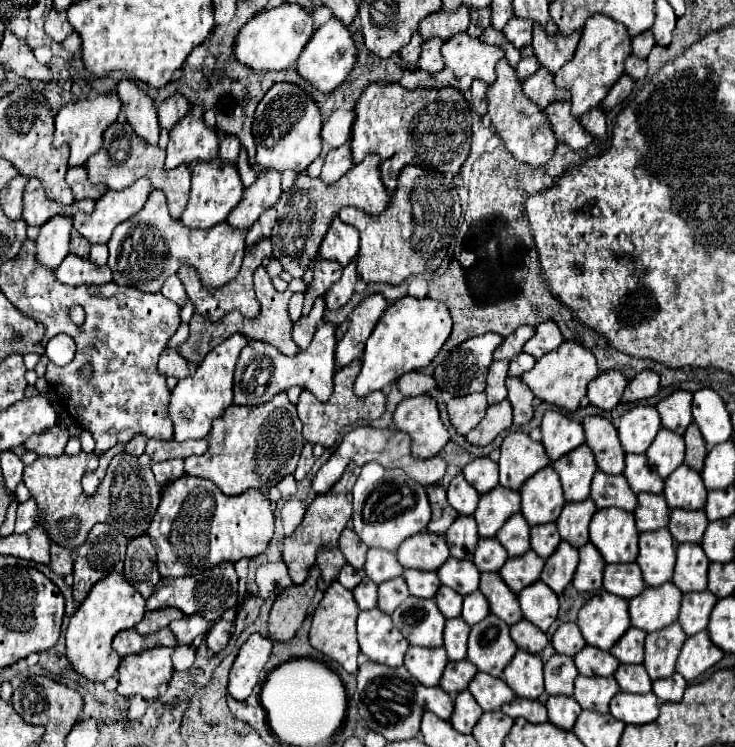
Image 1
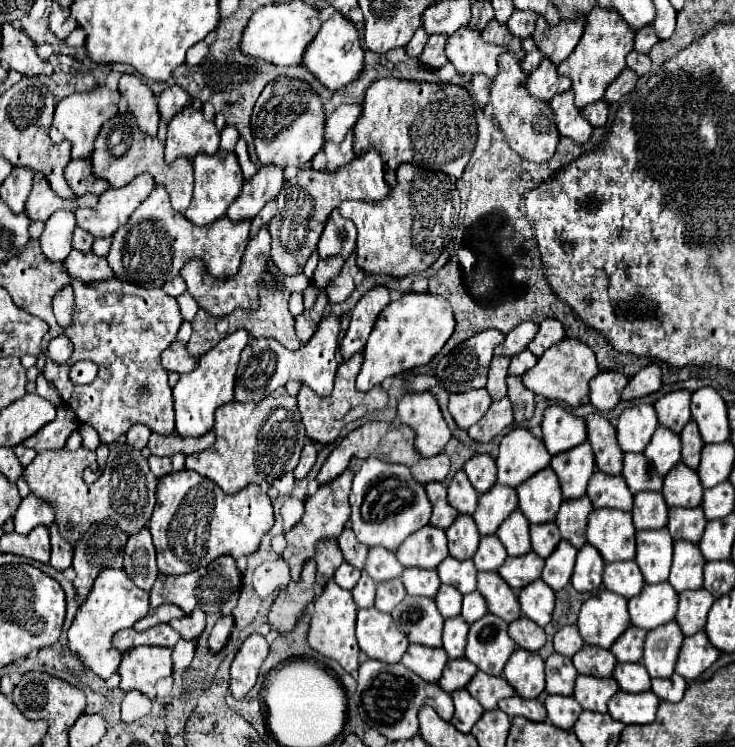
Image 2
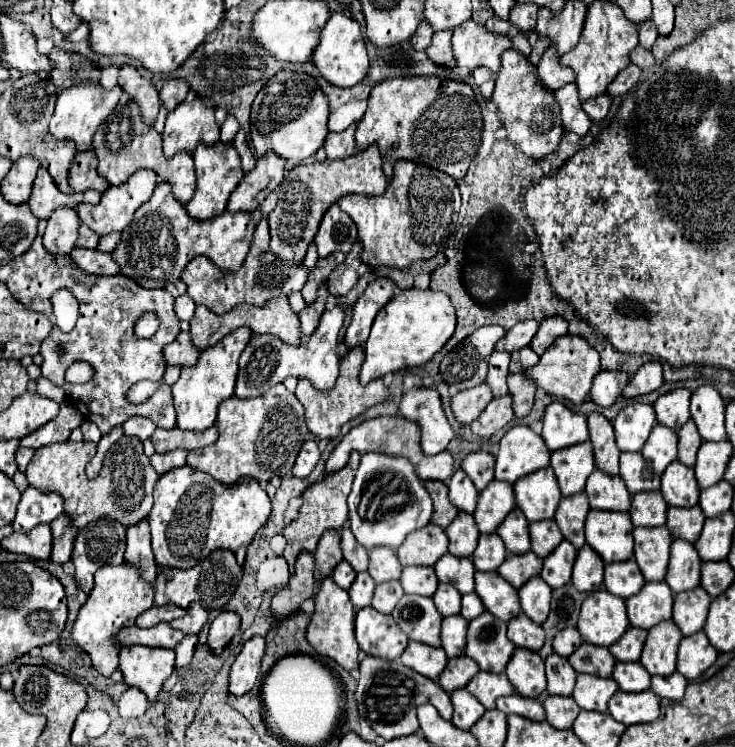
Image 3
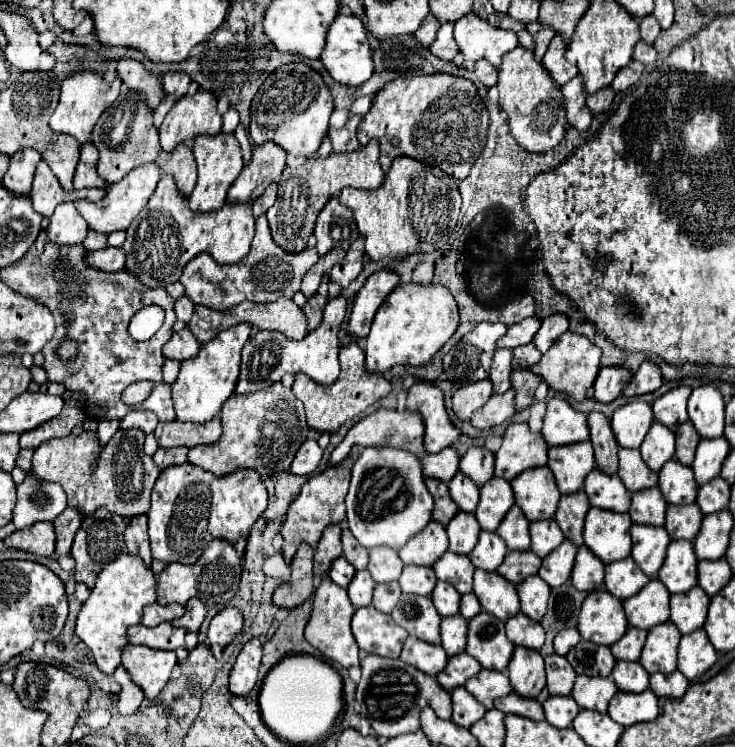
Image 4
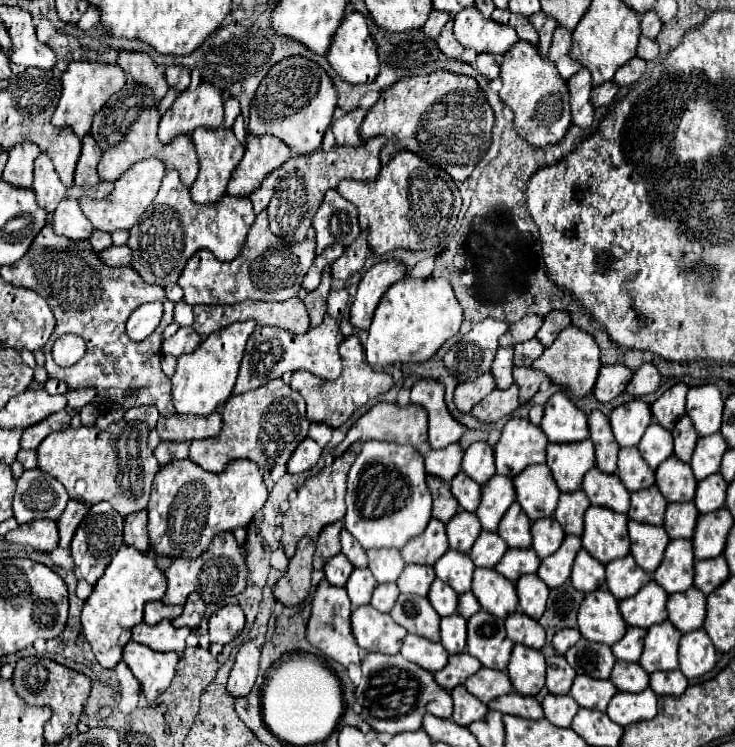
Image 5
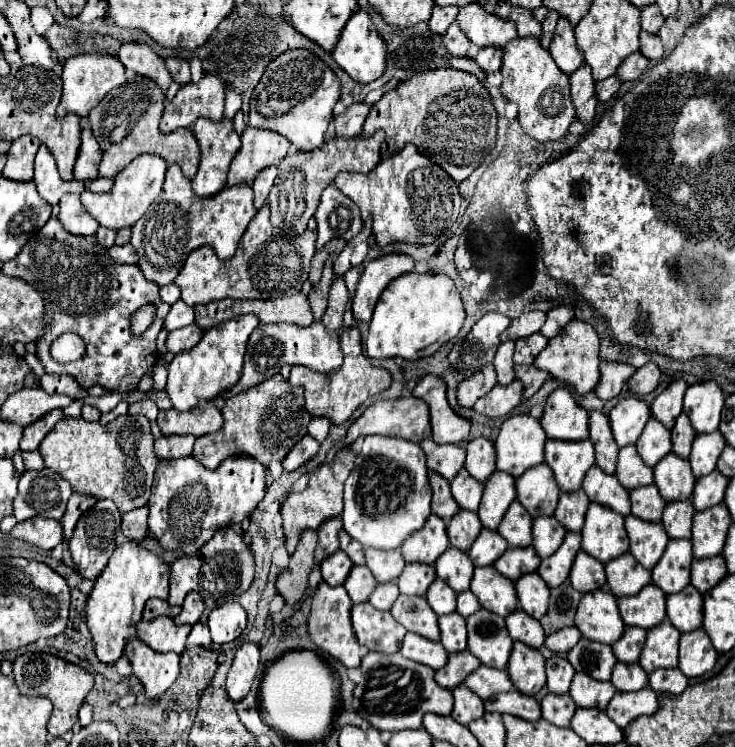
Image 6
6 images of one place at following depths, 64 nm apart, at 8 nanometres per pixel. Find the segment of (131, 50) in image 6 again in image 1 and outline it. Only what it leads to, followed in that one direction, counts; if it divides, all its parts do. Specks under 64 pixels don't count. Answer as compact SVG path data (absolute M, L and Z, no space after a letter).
M120 80L116 92L122 100L126 120L132 124L134 132L142 136L150 144L158 144L160 124L156 114L156 102L134 82L134 80Z

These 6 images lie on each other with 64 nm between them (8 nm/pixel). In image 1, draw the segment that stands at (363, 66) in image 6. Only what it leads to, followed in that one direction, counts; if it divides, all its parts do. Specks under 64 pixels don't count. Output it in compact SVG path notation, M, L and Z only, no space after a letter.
M330 18L326 24L322 24L314 36L310 38L310 42L306 44L304 52L300 54L300 60L296 64L296 70L320 92L328 94L334 88L338 88L352 72L352 68L356 66L358 60L358 48L354 42L352 32L348 30L348 26L344 26L338 18Z

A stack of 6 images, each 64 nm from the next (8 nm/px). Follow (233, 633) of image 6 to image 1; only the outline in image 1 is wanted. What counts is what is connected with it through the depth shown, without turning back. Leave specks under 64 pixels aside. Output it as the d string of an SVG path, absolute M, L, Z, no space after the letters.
M214 624L210 628L210 634L206 638L206 644L212 652L220 652L228 640L230 640L230 634L232 634L232 624Z

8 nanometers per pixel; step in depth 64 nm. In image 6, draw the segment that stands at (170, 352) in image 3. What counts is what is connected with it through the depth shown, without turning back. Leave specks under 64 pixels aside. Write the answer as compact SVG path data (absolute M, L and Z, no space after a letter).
M190 324L190 326L184 326L184 328L178 328L178 330L172 330L168 334L168 340L166 340L166 346L168 346L168 352L176 354L176 352L184 352L192 346L196 346L202 338L202 328L198 328L198 324Z

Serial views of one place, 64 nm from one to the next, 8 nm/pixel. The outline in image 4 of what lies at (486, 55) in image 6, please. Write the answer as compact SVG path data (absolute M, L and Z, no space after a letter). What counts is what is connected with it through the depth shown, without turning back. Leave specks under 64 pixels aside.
M478 60L476 66L474 66L474 74L478 76L478 80L486 88L490 88L490 86L494 86L498 82L498 70L492 64L488 64L488 60Z

